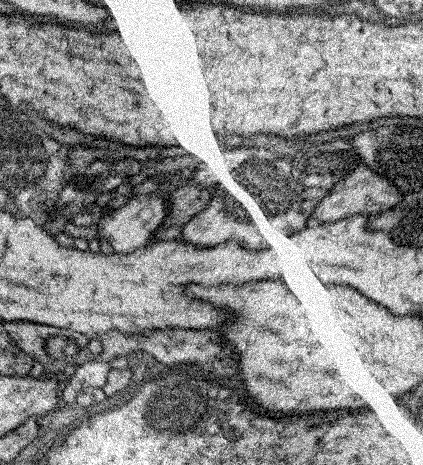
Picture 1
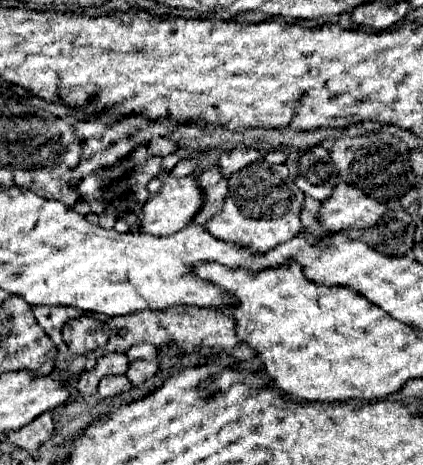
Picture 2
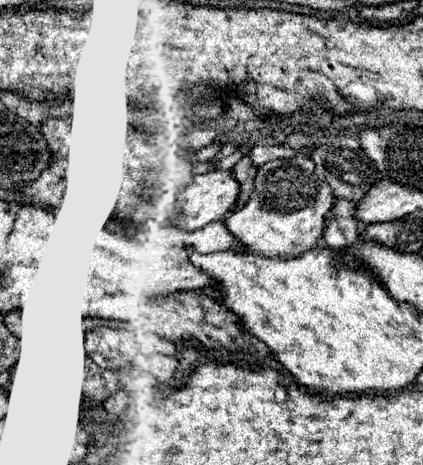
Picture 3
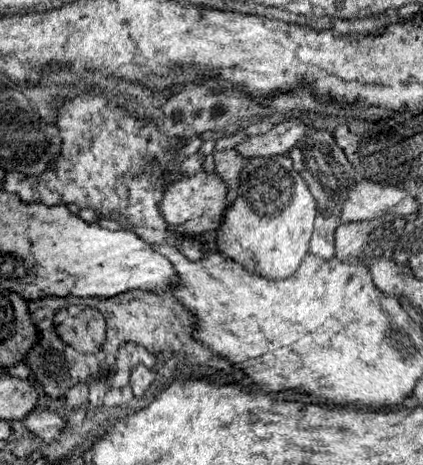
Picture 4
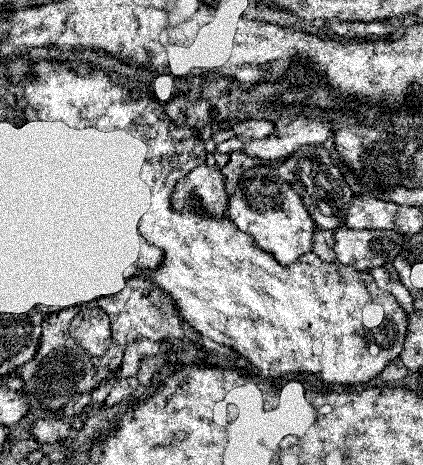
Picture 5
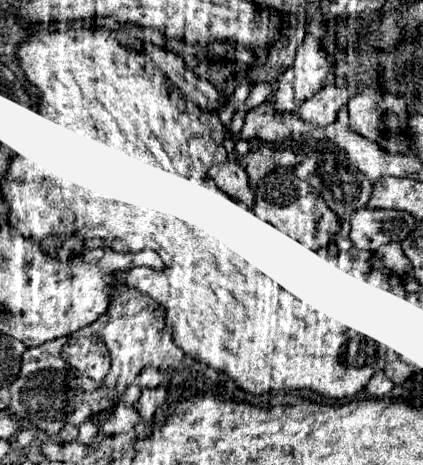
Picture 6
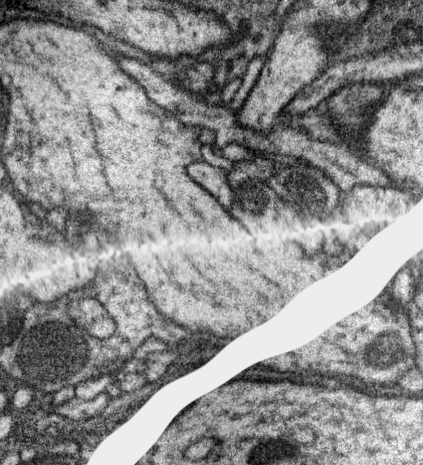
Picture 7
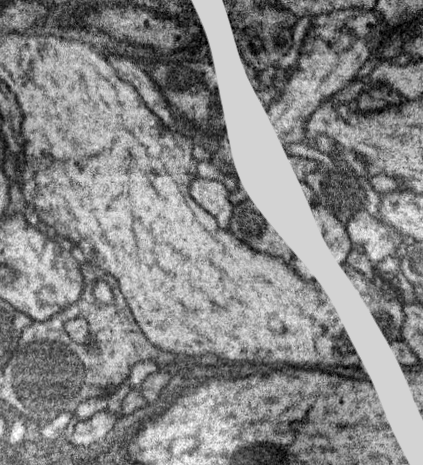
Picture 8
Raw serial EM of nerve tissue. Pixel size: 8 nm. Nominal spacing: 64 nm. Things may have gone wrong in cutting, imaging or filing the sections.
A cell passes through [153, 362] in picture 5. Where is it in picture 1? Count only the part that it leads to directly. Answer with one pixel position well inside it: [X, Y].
[117, 380]

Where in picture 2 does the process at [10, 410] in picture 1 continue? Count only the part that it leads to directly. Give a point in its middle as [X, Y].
[15, 399]

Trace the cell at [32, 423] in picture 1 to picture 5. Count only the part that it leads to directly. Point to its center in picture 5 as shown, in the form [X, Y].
[46, 432]

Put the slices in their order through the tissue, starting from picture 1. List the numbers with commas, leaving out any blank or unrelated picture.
1, 2, 3, 4, 5, 6, 7, 8

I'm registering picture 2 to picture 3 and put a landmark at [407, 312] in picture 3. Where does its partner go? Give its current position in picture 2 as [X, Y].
[401, 320]

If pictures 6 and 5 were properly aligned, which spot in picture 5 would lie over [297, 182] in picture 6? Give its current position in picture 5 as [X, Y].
[279, 188]

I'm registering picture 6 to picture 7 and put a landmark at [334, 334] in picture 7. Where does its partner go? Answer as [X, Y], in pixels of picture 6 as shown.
[303, 342]

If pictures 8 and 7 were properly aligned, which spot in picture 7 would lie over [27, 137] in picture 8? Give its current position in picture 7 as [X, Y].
[10, 115]

